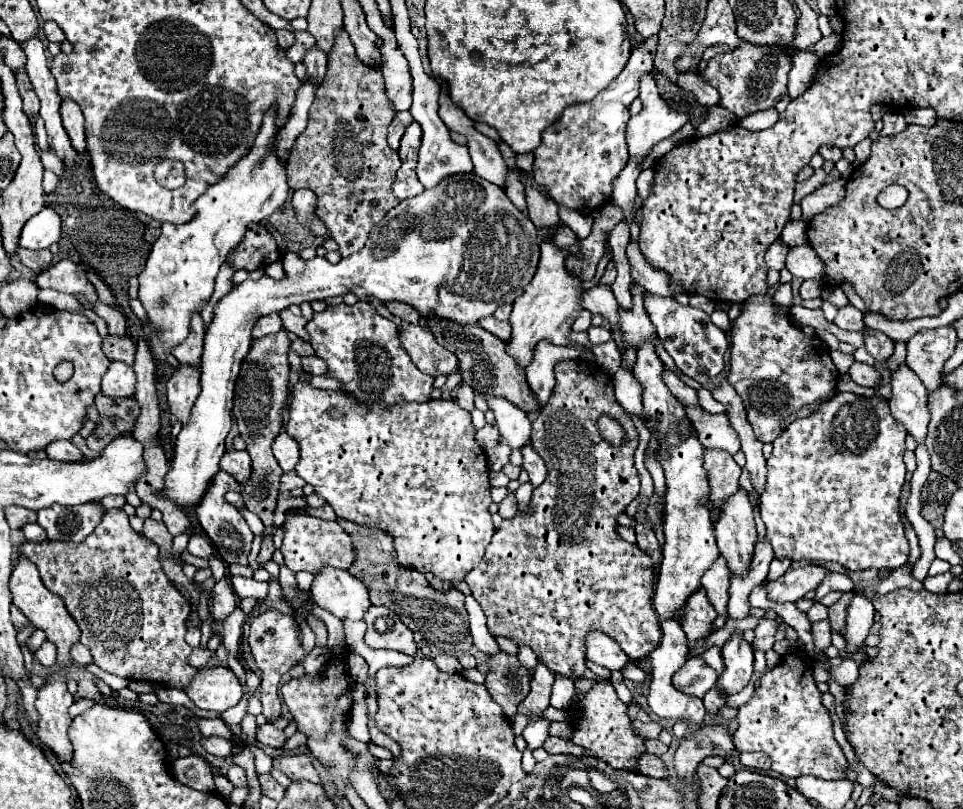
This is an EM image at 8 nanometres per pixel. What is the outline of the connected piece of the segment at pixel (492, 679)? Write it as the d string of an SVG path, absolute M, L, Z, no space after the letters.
M500 650L488 656L486 688L490 696L502 706L504 714L512 718L518 704L530 692L530 672L520 664L516 654Z

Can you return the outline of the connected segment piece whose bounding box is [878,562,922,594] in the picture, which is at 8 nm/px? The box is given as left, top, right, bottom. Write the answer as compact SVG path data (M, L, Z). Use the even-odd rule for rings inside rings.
M906 562L904 566L900 566L900 568L896 568L896 570L890 570L890 572L880 580L878 594L892 592L892 590L898 590L898 588L922 590L922 582L918 582L918 580L912 576L912 564L910 564L910 562Z

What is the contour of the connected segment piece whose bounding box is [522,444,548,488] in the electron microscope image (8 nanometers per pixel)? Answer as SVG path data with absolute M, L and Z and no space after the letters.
M530 444L522 448L522 454L524 454L524 464L522 464L522 468L528 472L530 484L532 484L534 488L538 488L538 486L546 480L546 472L548 472L546 466L544 466L544 460L540 460L540 456L532 450Z

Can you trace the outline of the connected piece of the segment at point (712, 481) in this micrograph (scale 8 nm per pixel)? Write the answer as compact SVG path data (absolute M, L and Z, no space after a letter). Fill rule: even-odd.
M706 450L704 452L704 470L708 472L708 510L720 510L724 500L732 492L740 490L740 466L724 450Z

